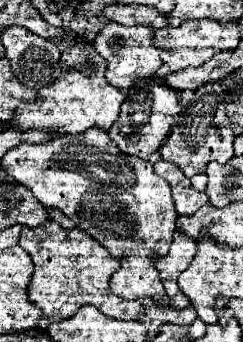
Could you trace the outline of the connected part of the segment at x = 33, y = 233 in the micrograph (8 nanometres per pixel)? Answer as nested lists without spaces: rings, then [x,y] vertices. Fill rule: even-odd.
[[[46,221],[38,227],[22,227],[18,245],[32,257],[34,273],[28,283],[30,303],[42,309],[42,321],[58,323],[70,319],[80,307],[94,305],[104,315],[134,321],[144,309],[140,301],[126,301],[110,293],[110,277],[118,271],[120,261],[116,261],[96,239],[92,239],[82,229],[62,229],[58,223]]]

